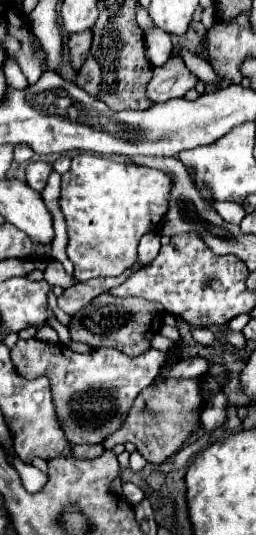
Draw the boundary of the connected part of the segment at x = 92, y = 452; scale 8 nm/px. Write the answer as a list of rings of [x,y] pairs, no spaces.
[[[98,444],[98,446],[72,446],[74,450],[74,458],[80,458],[80,460],[90,460],[90,458],[96,458],[104,452],[104,448]]]

